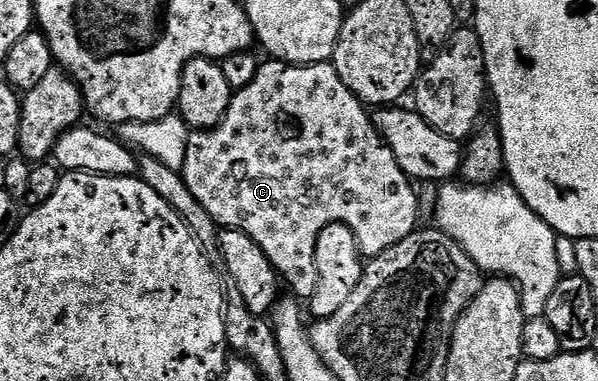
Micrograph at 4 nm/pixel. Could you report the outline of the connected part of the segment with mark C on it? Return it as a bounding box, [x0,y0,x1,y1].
[181,58,419,302]

